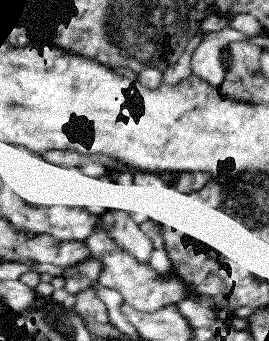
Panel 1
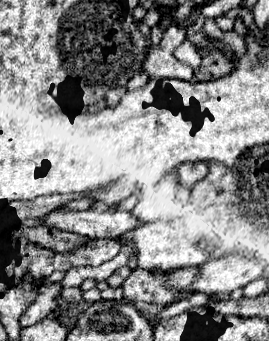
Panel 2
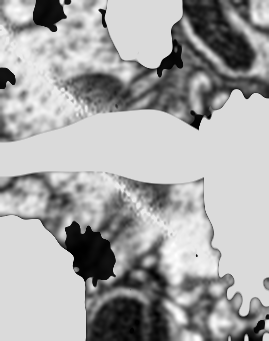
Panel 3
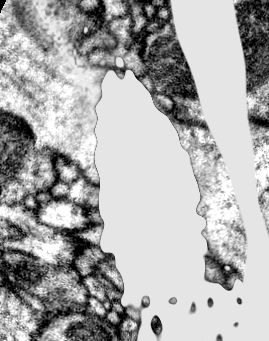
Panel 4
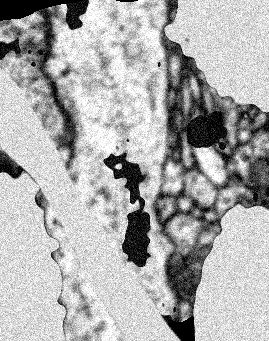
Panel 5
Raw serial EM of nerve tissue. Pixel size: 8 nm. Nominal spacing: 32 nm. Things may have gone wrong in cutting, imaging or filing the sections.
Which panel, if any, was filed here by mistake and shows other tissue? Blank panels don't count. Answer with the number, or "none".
3

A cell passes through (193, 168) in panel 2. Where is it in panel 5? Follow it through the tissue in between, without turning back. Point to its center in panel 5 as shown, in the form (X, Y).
(166, 207)

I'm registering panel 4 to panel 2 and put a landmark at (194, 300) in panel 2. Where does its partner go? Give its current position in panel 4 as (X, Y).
(7, 281)

